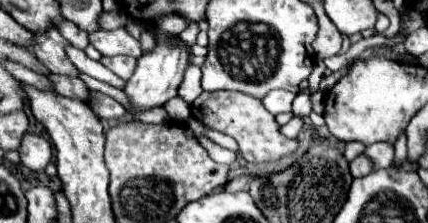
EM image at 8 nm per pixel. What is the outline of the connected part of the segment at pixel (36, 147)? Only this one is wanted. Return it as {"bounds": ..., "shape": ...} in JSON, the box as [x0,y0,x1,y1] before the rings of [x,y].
{"bounds":[18,134,52,172],"shape":[[[28,134],[28,136],[24,136],[22,146],[18,148],[18,154],[20,154],[22,166],[26,166],[34,172],[40,172],[52,160],[52,146],[42,136]]]}

